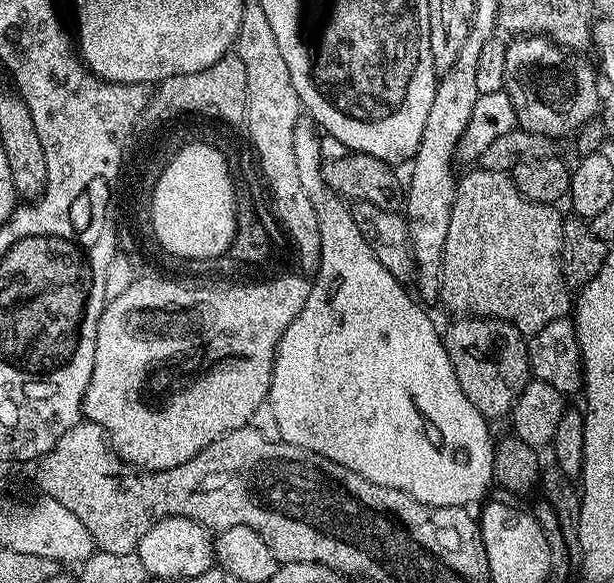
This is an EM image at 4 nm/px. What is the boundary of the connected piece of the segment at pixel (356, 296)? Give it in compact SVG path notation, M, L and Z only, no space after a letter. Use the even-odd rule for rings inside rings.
M299 117L292 132L292 152L296 154L296 169L300 176L300 184L304 192L308 192L308 200L312 200L312 208L316 208L316 224L320 228L320 248L322 261L318 263L316 277L310 283L308 300L304 300L304 309L284 332L274 357L274 375L270 381L270 397L268 404L276 416L277 437L283 442L298 446L302 450L310 450L314 454L324 456L360 476L364 480L372 480L372 484L384 484L384 488L403 490L429 506L460 506L469 507L469 502L481 503L487 497L486 489L494 482L494 447L495 439L490 439L488 420L464 396L460 388L460 380L456 380L456 372L452 368L452 360L448 360L448 352L442 343L440 330L434 327L434 322L421 310L423 307L416 301L415 295L405 290L403 283L374 255L372 243L356 224L350 206L328 184L322 175L322 138L315 123L309 117Z

